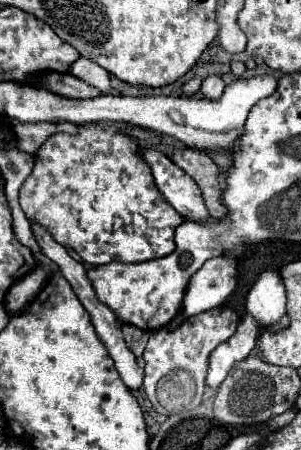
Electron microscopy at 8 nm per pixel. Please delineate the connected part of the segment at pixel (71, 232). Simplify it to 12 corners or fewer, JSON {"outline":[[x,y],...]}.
{"outline":[[118,128],[40,146],[28,218],[90,266],[174,250],[184,220]]}

